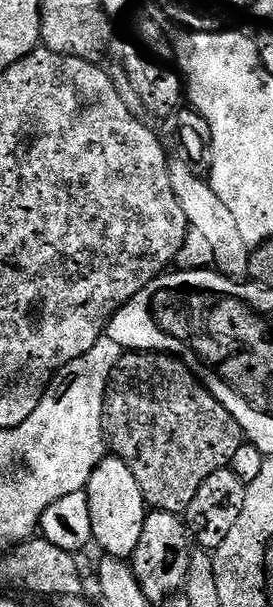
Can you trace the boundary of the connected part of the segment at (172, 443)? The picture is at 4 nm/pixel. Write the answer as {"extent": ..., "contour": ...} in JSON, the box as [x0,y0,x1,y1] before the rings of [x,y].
{"extent":[101,353,243,515],"contour":[[[122,353],[105,389],[101,423],[105,429],[106,447],[131,468],[135,484],[139,484],[139,492],[145,497],[146,507],[172,514],[184,515],[191,500],[195,500],[195,492],[203,488],[203,480],[217,470],[226,469],[243,445],[241,429],[231,412],[227,412],[188,366],[172,354]]]}

